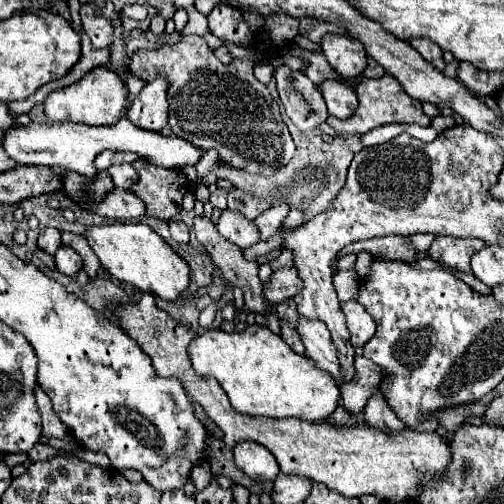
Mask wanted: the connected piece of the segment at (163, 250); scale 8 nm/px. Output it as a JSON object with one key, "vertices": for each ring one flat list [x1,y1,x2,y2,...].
{"vertices":[[114,223,92,225,86,231,86,241,100,259,102,267,120,283,132,283,140,291,148,291,162,299,176,299,190,283,188,263,182,261,176,251,144,223]]}

